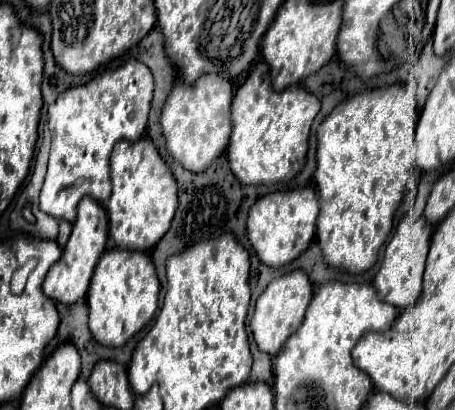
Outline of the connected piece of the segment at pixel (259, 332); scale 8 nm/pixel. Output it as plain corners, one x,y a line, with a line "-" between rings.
303,270
287,272
281,278
275,278
273,282
269,282
269,286
261,292
261,296
255,302
253,318
249,324
251,332
253,332
253,340
261,352
267,352
269,356
279,354
285,340
295,330
299,330
311,298
313,298
313,284
309,282
309,276

